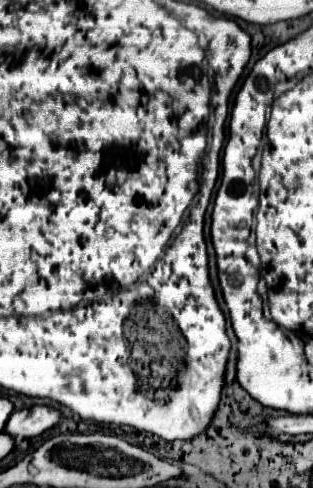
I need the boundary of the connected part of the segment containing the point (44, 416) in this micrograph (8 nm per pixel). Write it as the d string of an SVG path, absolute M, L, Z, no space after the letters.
M32 406L32 408L14 412L6 424L6 432L16 436L18 440L34 438L34 436L40 436L46 430L54 428L60 422L62 422L60 410L48 408L48 406Z

